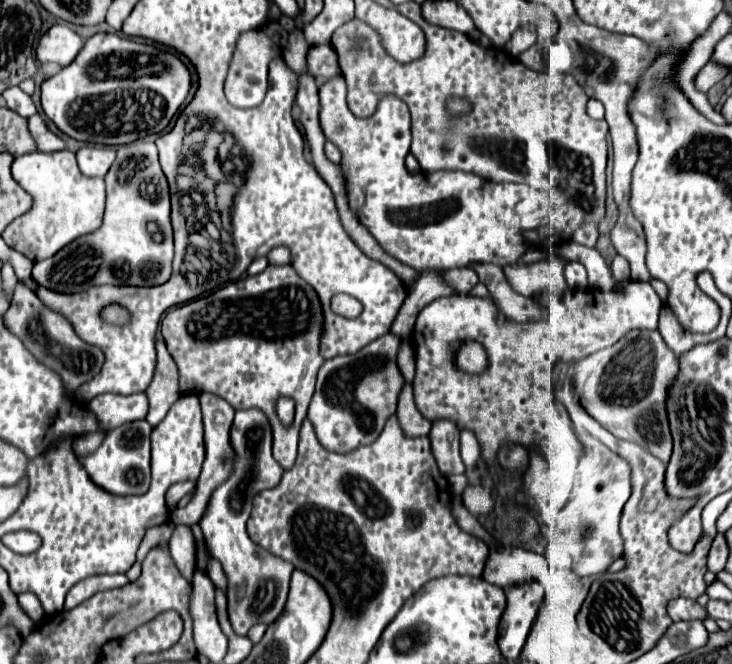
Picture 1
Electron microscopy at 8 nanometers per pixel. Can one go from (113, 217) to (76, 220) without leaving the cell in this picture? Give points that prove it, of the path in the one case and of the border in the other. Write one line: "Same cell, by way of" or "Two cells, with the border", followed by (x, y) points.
Two cells, with the border (56, 254), (64, 246), (71, 244), (72, 240), (88, 235), (90, 232), (95, 232), (102, 225), (106, 199), (104, 179)

